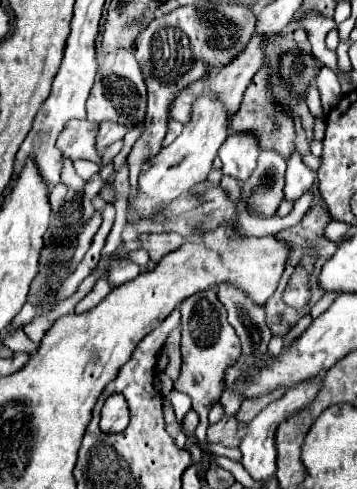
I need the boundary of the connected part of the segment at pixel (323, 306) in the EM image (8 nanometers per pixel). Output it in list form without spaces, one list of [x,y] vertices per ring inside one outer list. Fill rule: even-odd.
[[[327,292],[327,294],[325,294],[325,296],[323,296],[323,298],[321,298],[313,308],[311,308],[311,316],[317,318],[319,314],[323,314],[323,312],[333,304],[335,298],[337,298],[337,292],[335,292],[335,294],[333,294],[333,292]]]

